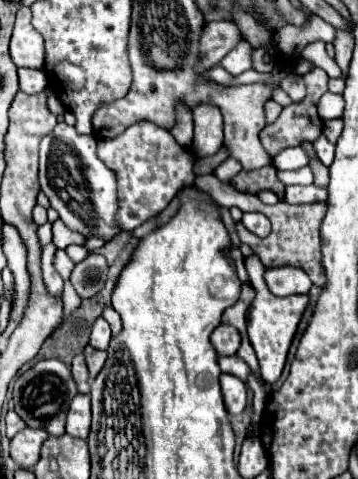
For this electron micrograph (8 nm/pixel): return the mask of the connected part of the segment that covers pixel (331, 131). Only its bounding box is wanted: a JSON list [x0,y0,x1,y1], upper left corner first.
[322,118,342,144]

